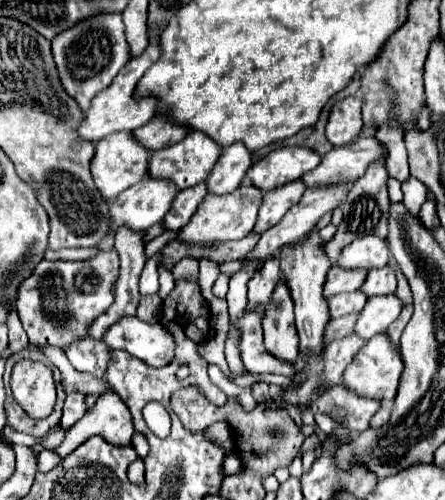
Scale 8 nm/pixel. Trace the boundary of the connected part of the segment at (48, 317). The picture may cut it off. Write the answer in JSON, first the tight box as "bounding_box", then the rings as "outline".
{"bounding_box":[16,250,120,350],"outline":[[[116,250],[98,252],[94,258],[82,262],[42,260],[34,274],[20,284],[16,300],[16,310],[30,344],[36,348],[56,346],[64,350],[70,342],[86,338],[90,322],[94,322],[94,318],[106,312],[114,302],[112,288],[118,278],[118,270],[120,258]]]}

